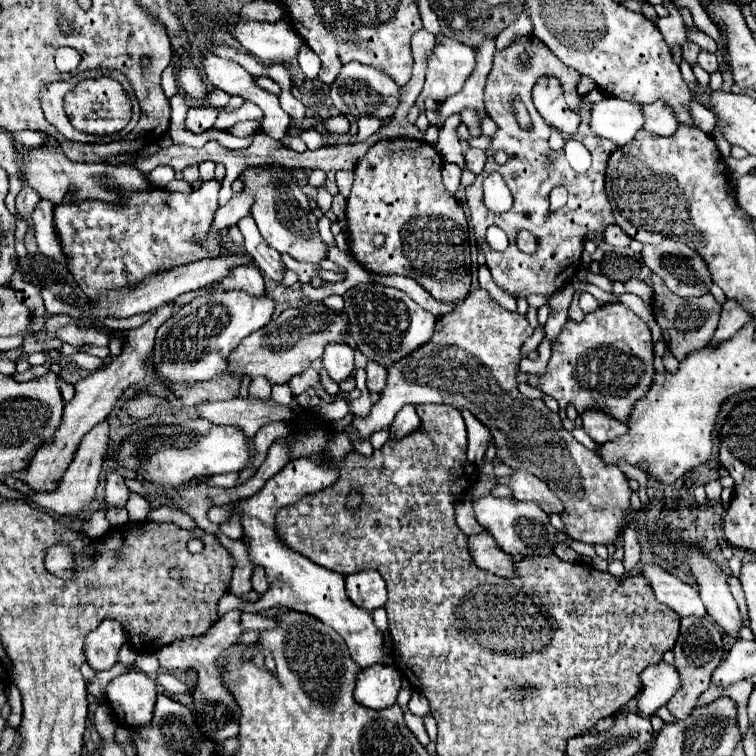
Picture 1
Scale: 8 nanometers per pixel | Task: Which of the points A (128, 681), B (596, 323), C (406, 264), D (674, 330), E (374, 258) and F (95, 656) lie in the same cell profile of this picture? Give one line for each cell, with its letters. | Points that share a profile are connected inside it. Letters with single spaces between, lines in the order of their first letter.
A
B
C E
D
F

